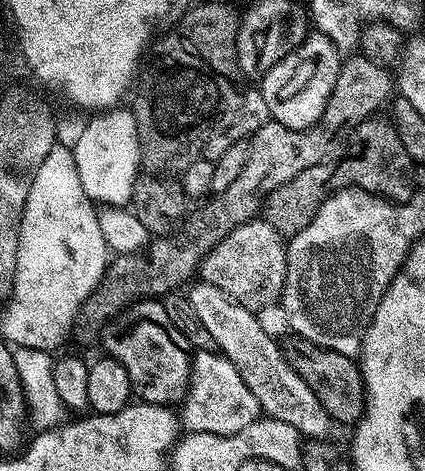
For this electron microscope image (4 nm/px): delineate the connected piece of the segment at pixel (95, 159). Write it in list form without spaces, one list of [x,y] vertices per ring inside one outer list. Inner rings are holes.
[[[116,106],[92,115],[77,146],[73,149],[81,186],[96,205],[121,208],[132,203],[135,179],[141,172],[139,131],[130,107]]]

